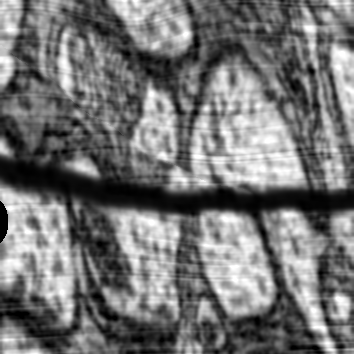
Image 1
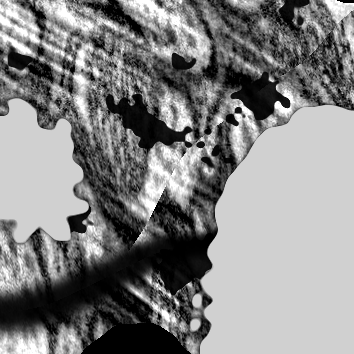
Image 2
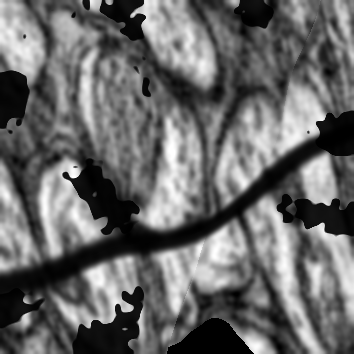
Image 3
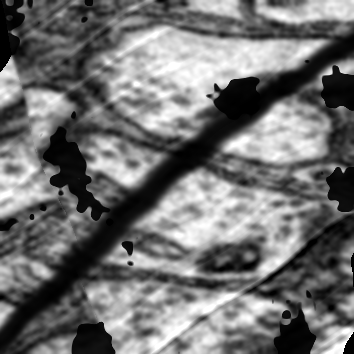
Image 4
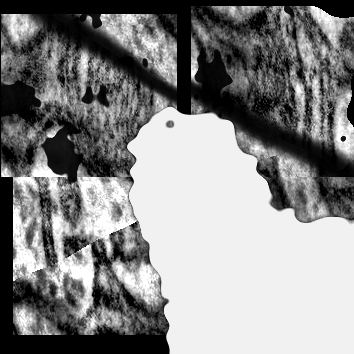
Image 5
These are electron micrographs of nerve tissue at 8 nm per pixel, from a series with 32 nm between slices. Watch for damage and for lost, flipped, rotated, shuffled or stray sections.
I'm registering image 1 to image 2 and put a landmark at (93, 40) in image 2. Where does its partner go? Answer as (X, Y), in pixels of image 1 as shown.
(77, 27)

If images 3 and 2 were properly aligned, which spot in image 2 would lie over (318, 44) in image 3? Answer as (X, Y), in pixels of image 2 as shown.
(326, 67)

